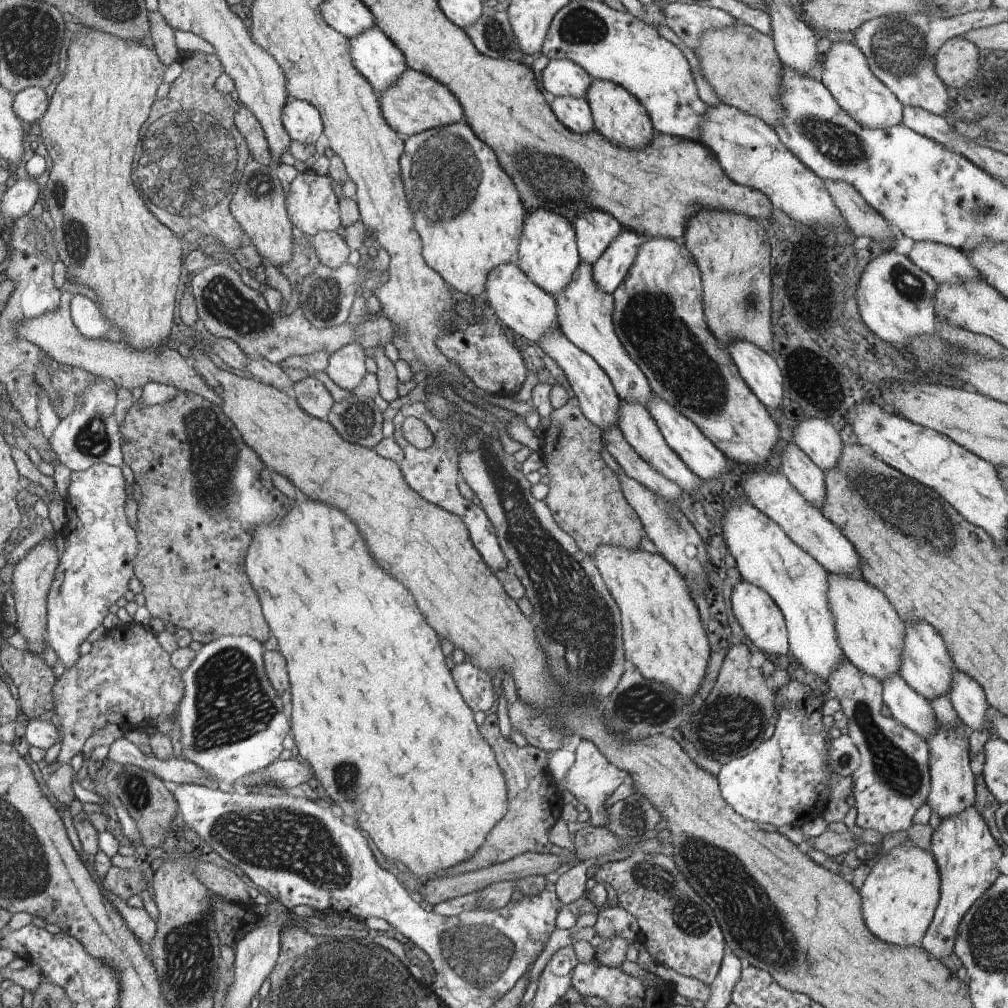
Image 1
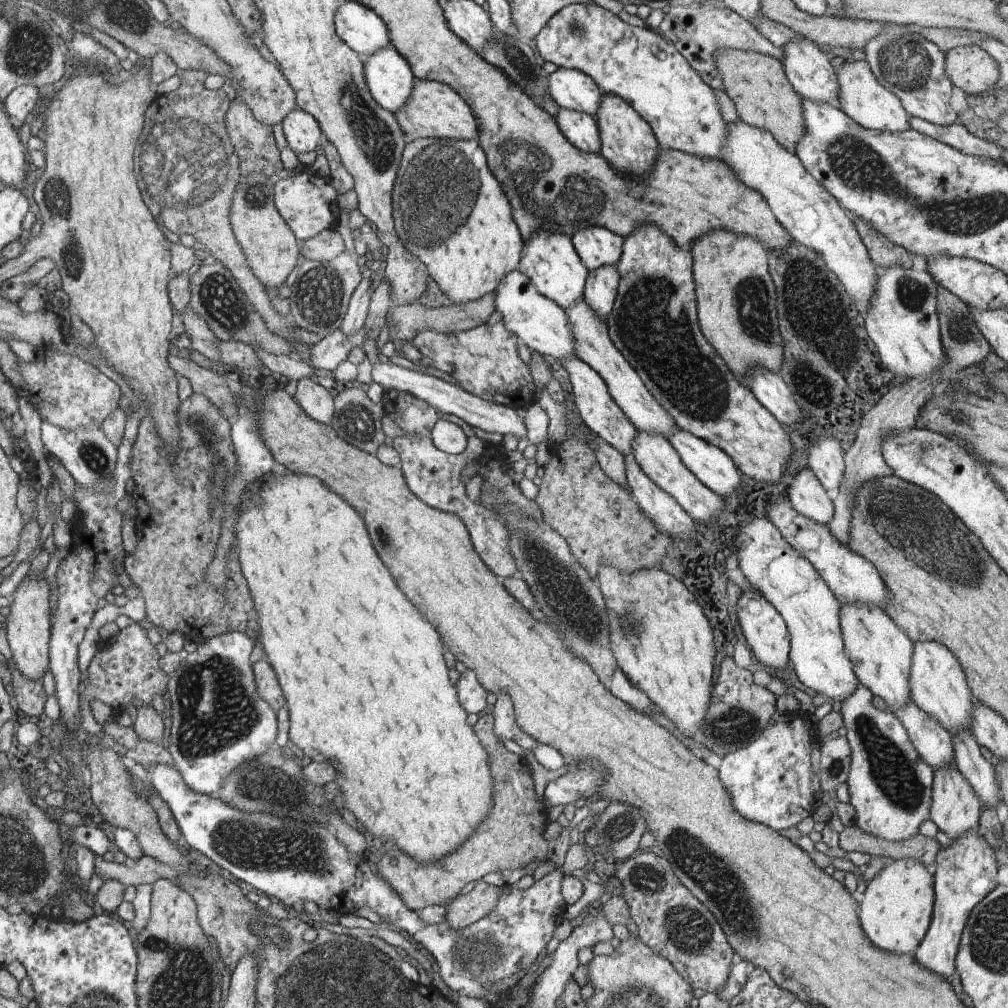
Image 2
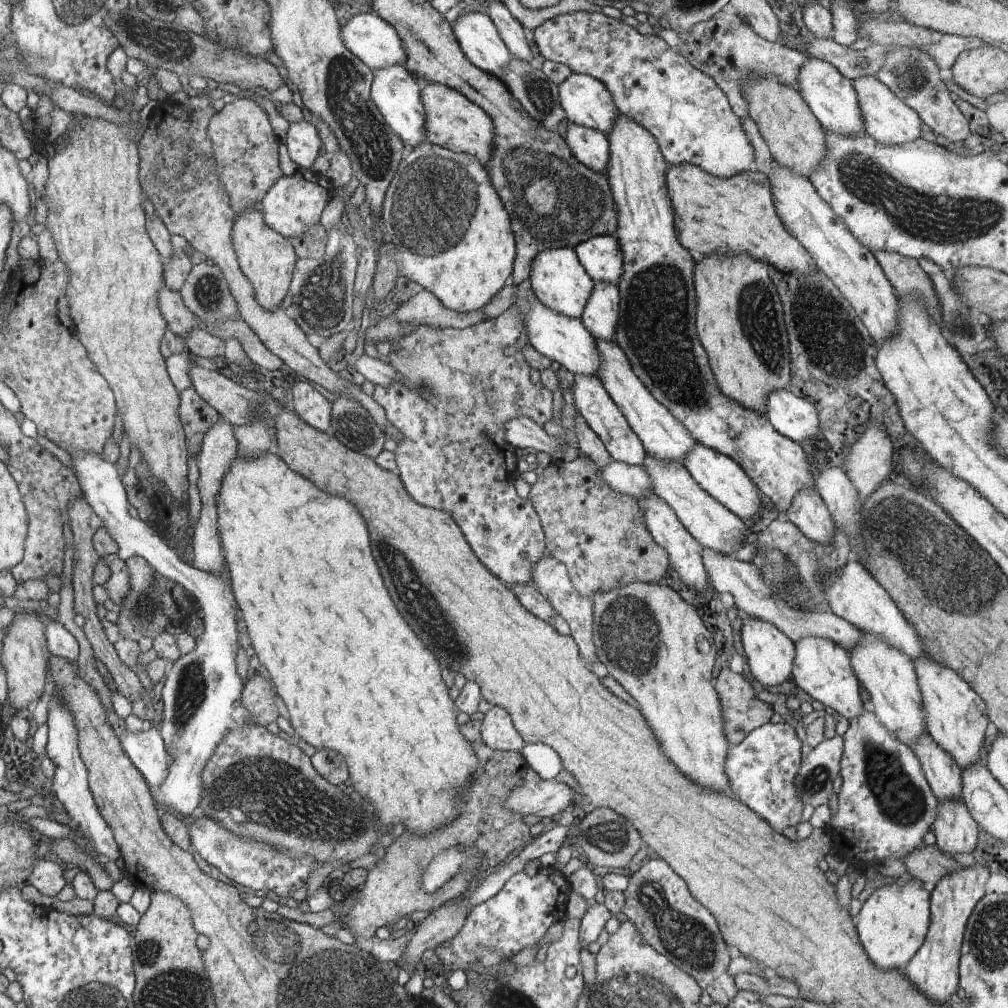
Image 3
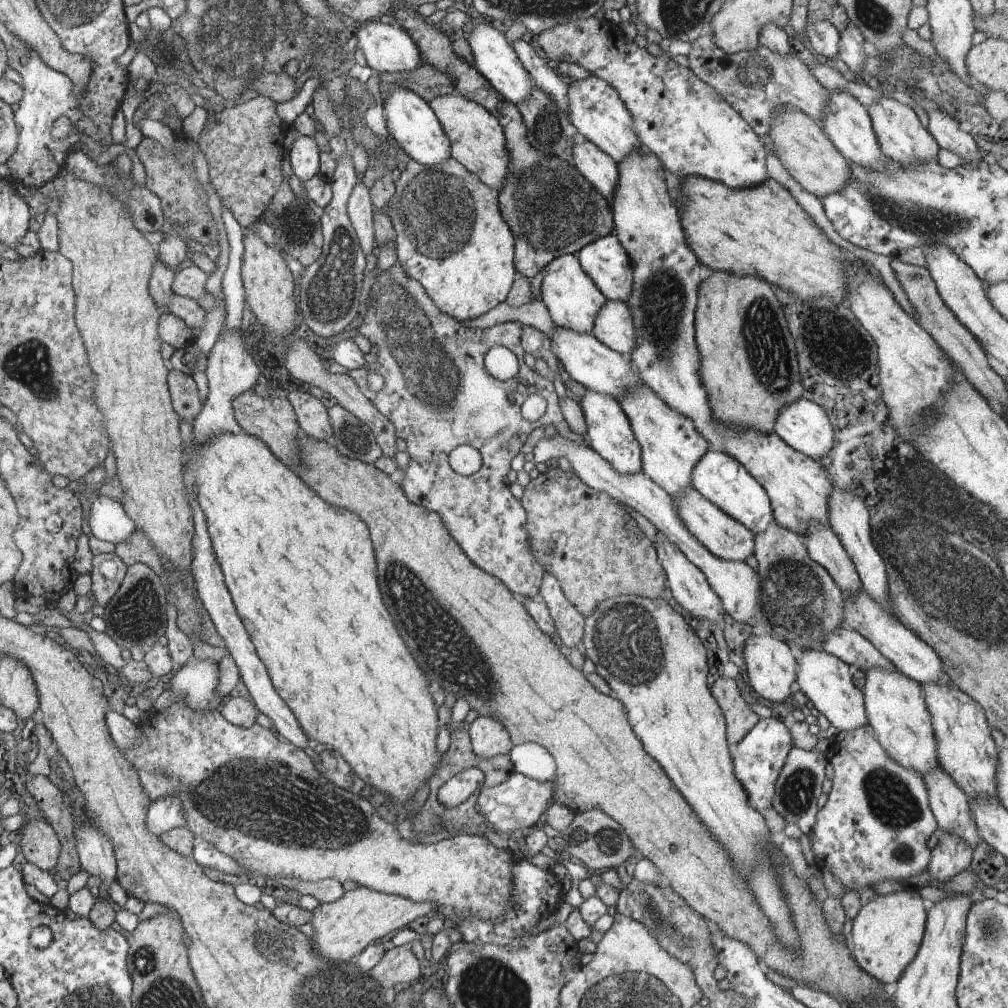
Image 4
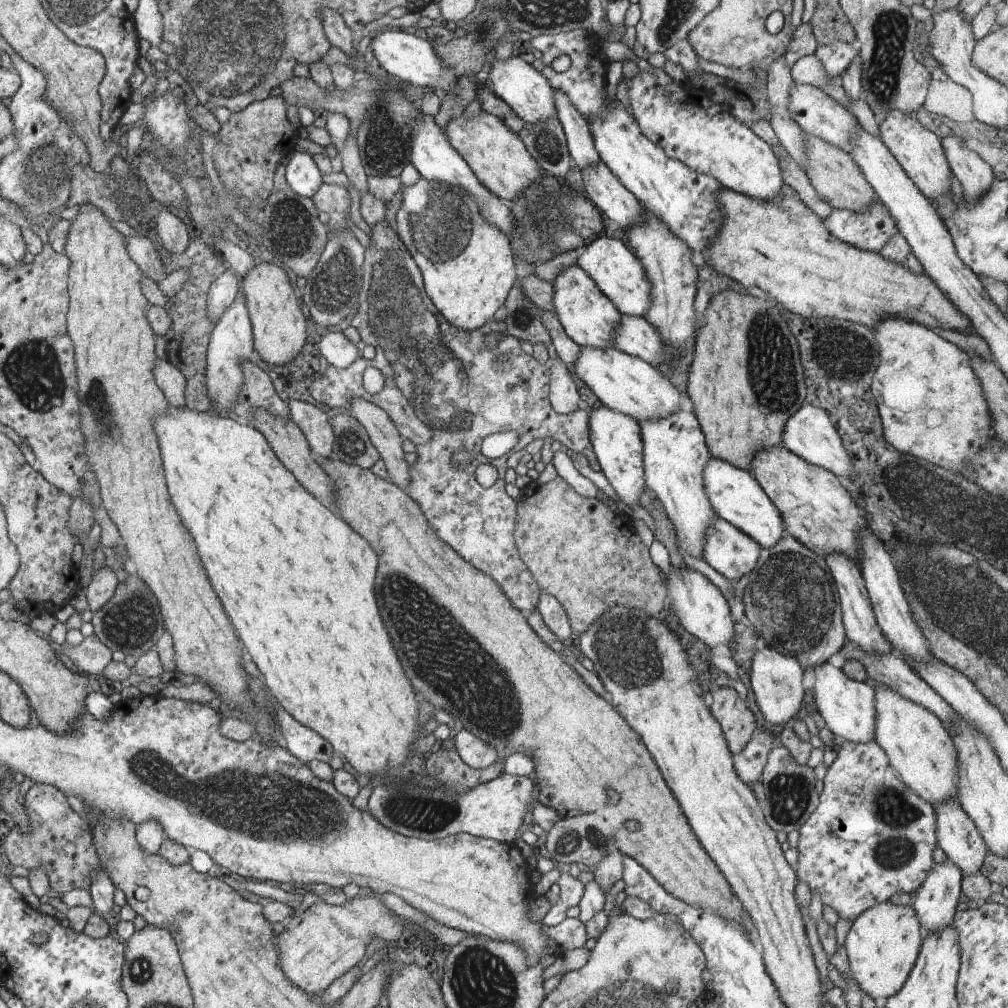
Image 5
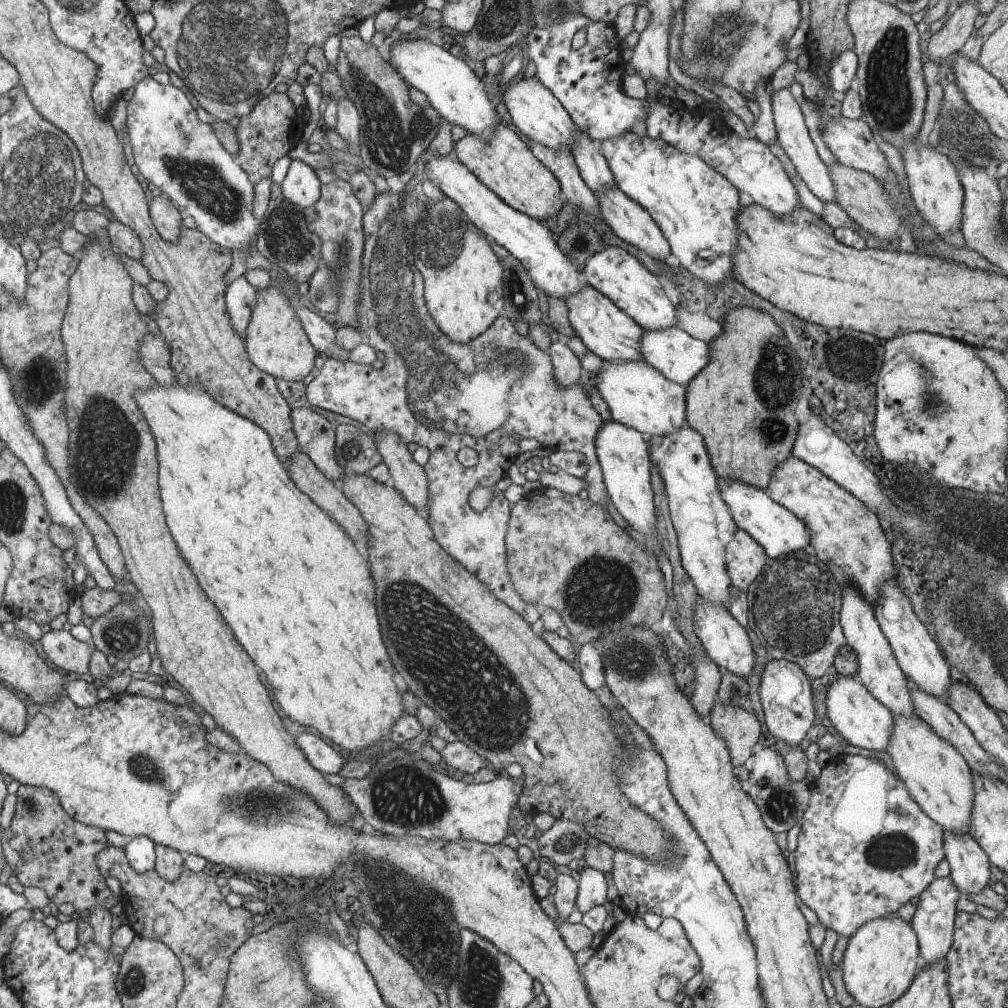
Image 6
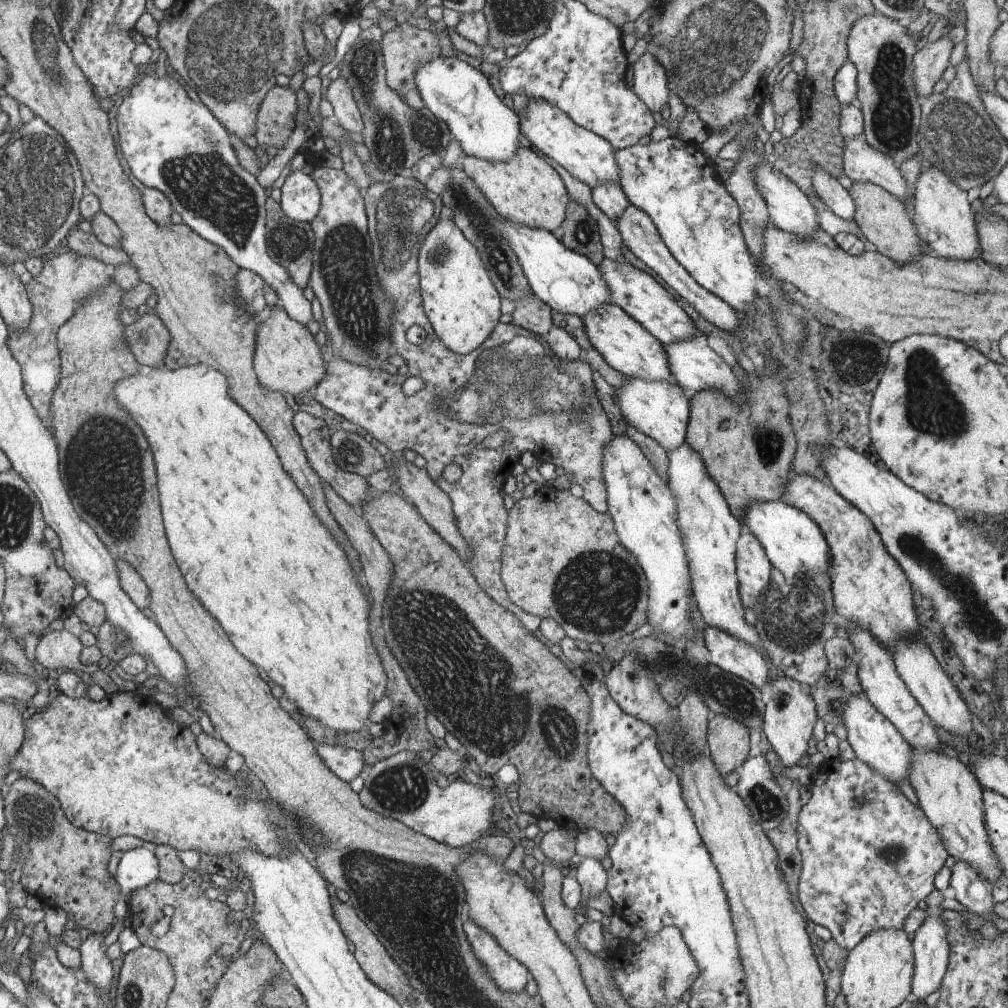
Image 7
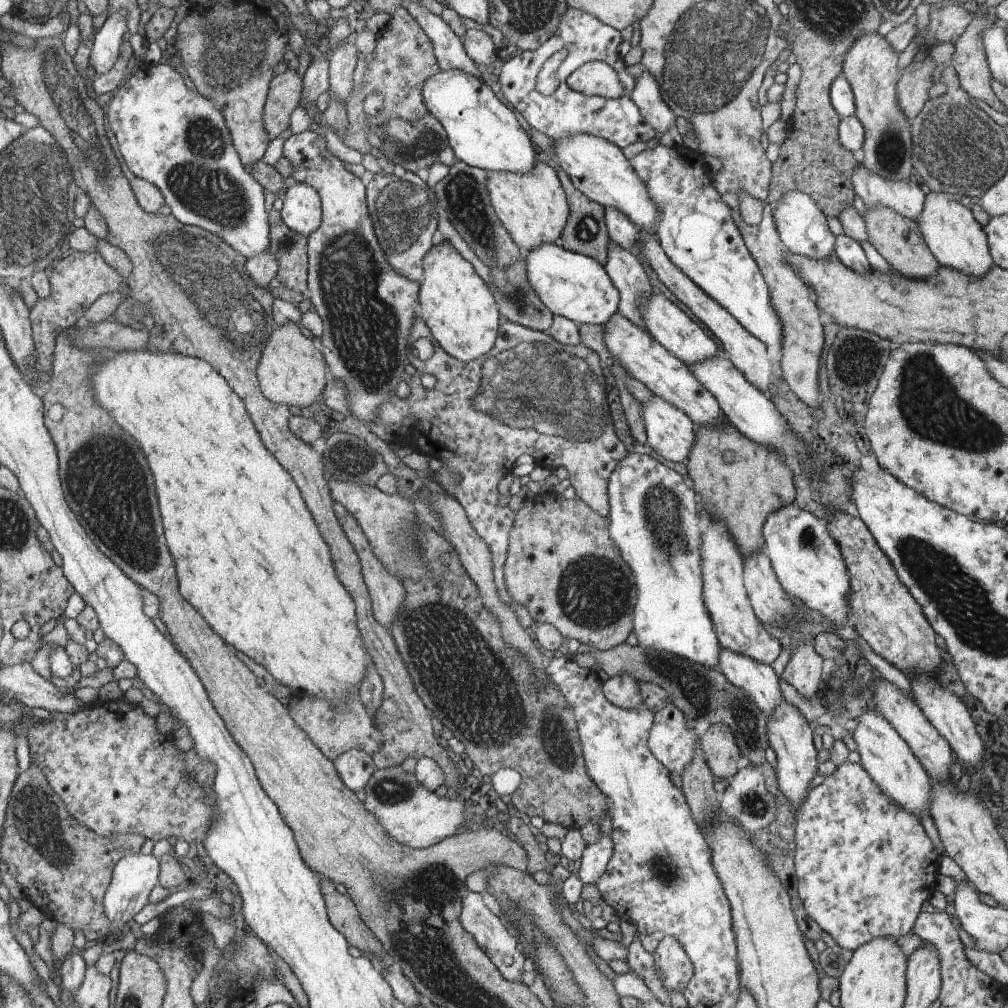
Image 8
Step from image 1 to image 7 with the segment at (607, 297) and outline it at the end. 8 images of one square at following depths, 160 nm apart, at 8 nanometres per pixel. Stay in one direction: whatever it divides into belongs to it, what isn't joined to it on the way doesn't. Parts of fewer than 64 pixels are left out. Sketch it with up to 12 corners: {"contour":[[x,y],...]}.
{"contour":[[685,442],[667,482],[705,626],[760,654],[736,574],[743,524]]}

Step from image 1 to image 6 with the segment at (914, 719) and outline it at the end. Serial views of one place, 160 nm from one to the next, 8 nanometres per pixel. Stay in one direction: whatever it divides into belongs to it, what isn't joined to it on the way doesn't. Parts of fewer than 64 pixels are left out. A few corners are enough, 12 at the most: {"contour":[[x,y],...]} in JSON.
{"contour":[[943,833],[949,877],[968,899],[990,881],[973,835]]}

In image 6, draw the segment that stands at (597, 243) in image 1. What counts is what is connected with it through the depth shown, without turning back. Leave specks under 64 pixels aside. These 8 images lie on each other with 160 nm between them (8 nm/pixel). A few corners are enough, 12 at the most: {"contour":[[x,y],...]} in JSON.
{"contour":[[624,248],[588,258],[588,284],[643,330],[677,323],[656,275]]}

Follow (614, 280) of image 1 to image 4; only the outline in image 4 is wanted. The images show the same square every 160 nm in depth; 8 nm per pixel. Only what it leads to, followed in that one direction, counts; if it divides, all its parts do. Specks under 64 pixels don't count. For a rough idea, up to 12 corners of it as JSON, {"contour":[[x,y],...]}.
{"contour":[[607,299],[591,334],[630,355],[636,331],[627,303]]}

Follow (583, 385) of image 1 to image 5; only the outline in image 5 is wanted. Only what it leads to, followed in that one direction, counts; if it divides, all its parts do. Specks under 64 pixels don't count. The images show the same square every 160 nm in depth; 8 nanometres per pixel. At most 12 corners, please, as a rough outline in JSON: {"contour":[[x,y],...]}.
{"contour":[[591,410],[589,439],[618,496],[635,507],[646,491],[635,418]]}

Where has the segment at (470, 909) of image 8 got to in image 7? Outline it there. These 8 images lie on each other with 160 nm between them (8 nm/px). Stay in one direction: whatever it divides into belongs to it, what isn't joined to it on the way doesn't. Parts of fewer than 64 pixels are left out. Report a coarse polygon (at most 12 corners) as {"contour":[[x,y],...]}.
{"contour":[[470,918],[464,932],[502,992],[525,992],[528,970]]}

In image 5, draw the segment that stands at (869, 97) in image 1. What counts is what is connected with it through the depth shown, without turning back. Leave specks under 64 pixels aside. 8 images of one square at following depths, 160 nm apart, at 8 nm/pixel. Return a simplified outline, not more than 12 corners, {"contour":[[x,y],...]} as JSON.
{"contour":[[889,110],[878,126],[932,204],[951,192],[941,139],[916,116]]}

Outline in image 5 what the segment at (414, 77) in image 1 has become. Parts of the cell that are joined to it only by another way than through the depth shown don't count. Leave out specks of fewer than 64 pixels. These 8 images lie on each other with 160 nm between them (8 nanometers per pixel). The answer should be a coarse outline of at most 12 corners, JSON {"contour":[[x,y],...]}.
{"contour":[[484,110],[445,134],[476,178],[516,202],[542,174],[520,137]]}

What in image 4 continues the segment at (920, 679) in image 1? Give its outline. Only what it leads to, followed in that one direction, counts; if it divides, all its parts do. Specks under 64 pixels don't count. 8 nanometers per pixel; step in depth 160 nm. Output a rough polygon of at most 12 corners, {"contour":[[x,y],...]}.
{"contour":[[952,683],[922,687],[939,766],[968,798],[996,797],[985,710]]}

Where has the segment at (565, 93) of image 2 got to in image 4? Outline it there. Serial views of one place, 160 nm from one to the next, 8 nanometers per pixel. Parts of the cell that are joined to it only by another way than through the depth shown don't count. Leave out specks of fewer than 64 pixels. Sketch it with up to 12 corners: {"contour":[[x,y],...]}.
{"contour":[[594,75],[568,80],[576,132],[617,164],[642,150],[617,90]]}

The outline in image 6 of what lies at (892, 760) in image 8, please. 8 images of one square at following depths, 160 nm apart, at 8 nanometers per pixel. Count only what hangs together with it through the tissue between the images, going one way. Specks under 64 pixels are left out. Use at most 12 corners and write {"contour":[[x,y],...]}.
{"contour":[[838,675],[826,714],[853,746],[888,748],[895,717],[856,677]]}

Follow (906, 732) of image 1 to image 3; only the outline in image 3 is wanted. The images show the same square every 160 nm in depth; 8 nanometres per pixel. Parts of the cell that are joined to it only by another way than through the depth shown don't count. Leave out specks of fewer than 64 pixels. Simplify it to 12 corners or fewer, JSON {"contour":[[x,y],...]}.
{"contour":[[874,712],[842,736],[846,860],[924,845],[936,796],[911,748]]}

